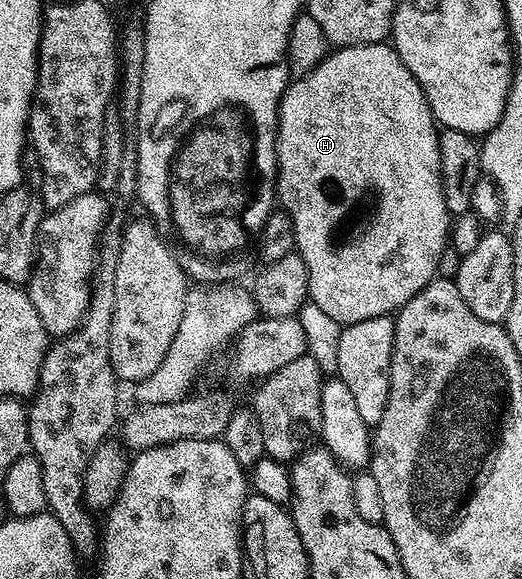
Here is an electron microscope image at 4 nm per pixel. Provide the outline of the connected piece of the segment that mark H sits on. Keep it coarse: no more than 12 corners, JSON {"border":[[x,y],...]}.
{"border":[[386,43],[278,104],[276,197],[342,327],[435,280],[439,126]]}

